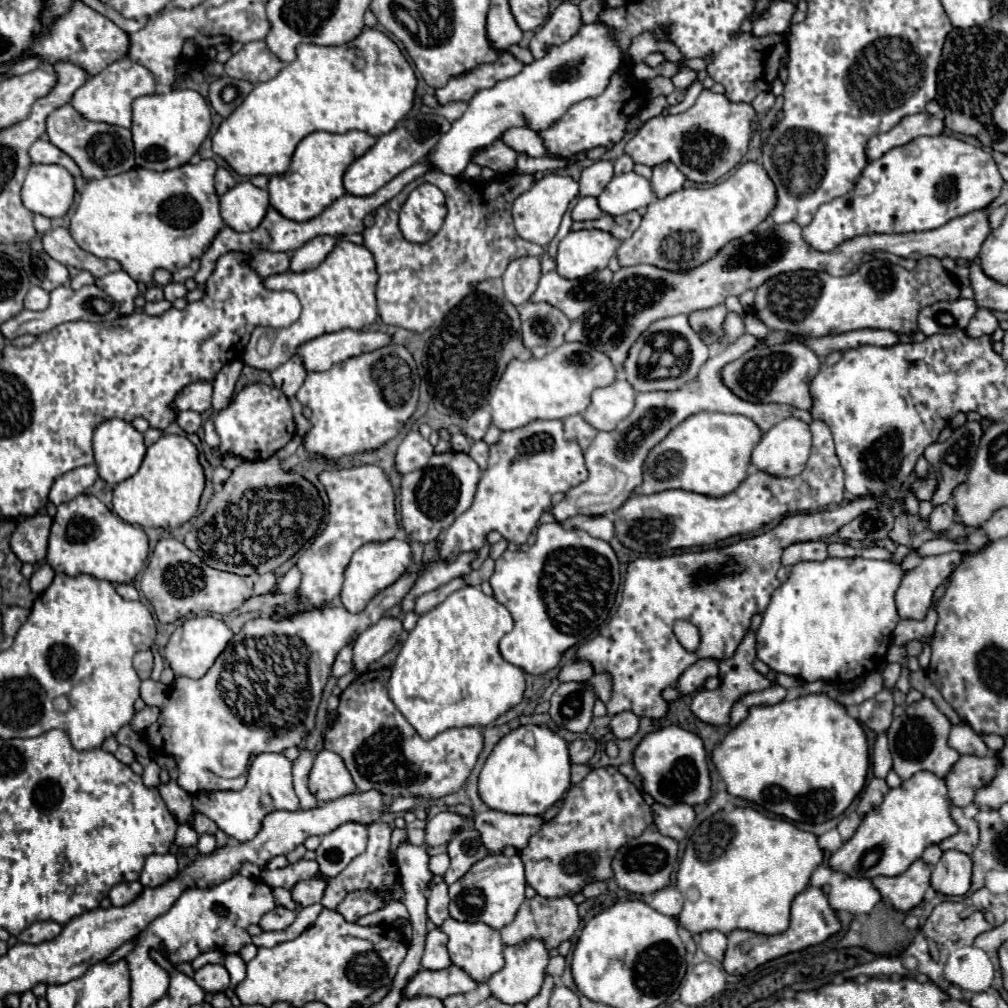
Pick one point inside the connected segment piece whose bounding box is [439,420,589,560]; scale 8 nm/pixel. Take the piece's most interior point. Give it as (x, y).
(527, 466)

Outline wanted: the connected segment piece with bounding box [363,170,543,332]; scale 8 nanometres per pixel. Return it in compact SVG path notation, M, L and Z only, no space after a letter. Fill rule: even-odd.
M431 170L407 184L395 198L379 206L375 224L363 230L363 246L373 254L377 264L377 306L381 320L389 326L423 332L437 326L445 314L471 292L471 282L503 276L513 258L541 256L543 246L517 236L511 220L513 200L529 190L531 184L533 176L529 174L503 174L501 182L485 184L485 192L481 192L469 180ZM423 182L435 184L445 194L449 212L445 216L445 224L429 242L411 244L401 236L401 232L397 232L397 228L393 228L393 210L399 210L397 204L405 200L405 194Z

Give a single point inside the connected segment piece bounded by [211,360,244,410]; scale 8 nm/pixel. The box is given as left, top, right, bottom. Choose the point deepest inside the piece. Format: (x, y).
(223, 389)

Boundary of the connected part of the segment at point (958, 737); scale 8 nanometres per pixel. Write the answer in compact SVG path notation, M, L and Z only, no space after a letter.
M959 724L959 726L953 726L951 728L949 746L955 748L961 756L965 756L965 754L987 756L987 752L989 752L987 746L985 746L985 742L981 740L981 736L975 734L973 728L967 726L967 724Z

